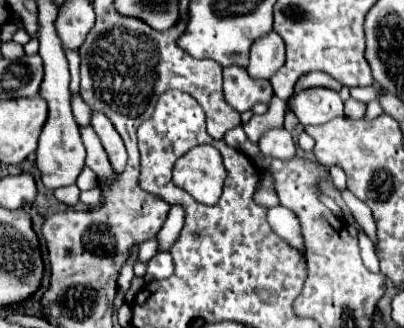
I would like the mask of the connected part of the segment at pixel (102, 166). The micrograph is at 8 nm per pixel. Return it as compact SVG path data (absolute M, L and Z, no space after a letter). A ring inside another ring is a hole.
M84 125L80 127L80 137L82 137L82 143L86 147L86 165L96 173L98 177L98 183L102 185L102 189L106 187L106 177L112 173L112 165L108 163L108 155L98 139L98 135L94 133L94 129L90 125Z

